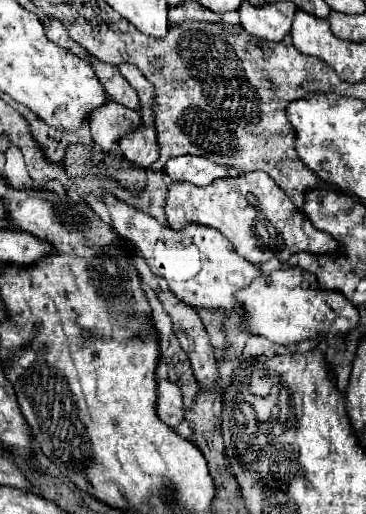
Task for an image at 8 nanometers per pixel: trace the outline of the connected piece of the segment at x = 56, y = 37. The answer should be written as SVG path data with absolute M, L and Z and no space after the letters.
M48 19L48 23L46 23L46 35L56 45L68 47L68 31L62 27L62 23L58 23L58 19Z

